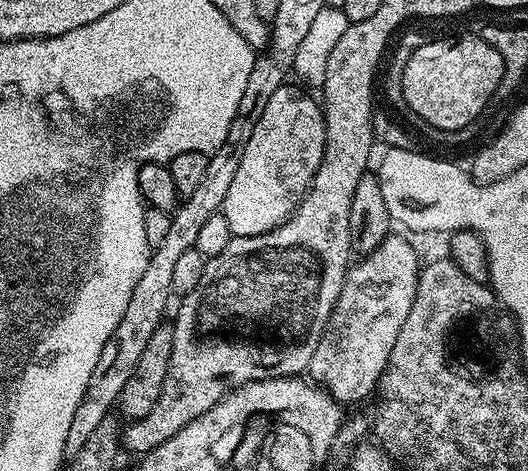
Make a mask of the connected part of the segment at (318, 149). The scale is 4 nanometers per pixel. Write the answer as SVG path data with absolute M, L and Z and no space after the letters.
M289 87L274 91L273 98L266 103L246 143L237 174L229 185L229 194L225 194L221 214L225 222L229 222L232 236L265 234L284 224L310 188L317 166L321 166L327 145L324 109L316 97L314 100L306 96L302 87Z

